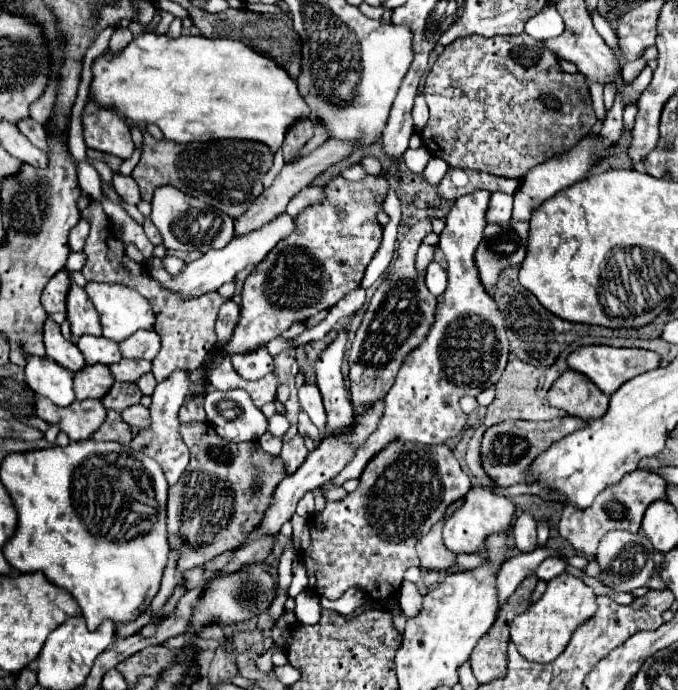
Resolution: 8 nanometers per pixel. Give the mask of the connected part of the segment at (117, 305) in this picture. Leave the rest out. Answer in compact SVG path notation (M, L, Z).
M88 282L86 292L100 314L100 322L102 322L106 338L110 338L114 342L122 342L122 340L130 338L136 330L154 330L154 312L150 308L148 300L142 300L142 296L138 296L138 292L134 292L132 288L126 288L120 284Z

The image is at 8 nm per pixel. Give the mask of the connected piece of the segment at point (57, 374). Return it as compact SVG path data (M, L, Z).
M26 356L26 382L36 394L52 400L56 406L70 406L76 400L72 376L72 372L48 358Z

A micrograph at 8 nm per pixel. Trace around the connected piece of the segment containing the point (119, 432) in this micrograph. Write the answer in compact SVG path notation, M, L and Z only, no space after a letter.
M108 410L106 422L98 428L98 432L92 436L94 440L112 440L120 444L132 442L132 428L122 420L122 416L114 410Z

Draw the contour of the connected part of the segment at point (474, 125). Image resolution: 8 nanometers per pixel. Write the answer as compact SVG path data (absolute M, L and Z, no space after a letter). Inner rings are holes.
M528 34L492 36L492 38L464 36L464 38L454 40L452 44L448 44L444 48L444 52L434 62L434 66L432 66L432 70L430 70L428 78L426 78L426 84L424 84L424 98L426 98L426 104L428 104L428 110L430 110L430 120L428 120L426 128L422 130L422 142L430 150L430 154L442 158L452 168L470 168L470 170L488 172L488 174L502 176L502 178L522 178L530 168L534 168L534 166L538 166L538 164L542 164L546 160L550 160L554 156L566 154L596 124L596 116L594 116L594 110L592 110L592 100L590 100L588 88L586 88L586 78L582 74L566 74L566 72L562 72L556 54L550 52L540 40L534 40ZM582 86L584 86L584 102L580 100L580 94L576 94L576 90L582 88Z

